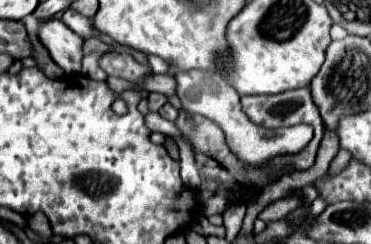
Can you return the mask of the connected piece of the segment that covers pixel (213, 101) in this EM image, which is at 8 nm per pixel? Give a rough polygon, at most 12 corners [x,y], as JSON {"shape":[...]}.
{"shape":[[176,71],[190,113],[222,127],[246,163],[298,153],[313,129],[256,127],[218,73]]}

